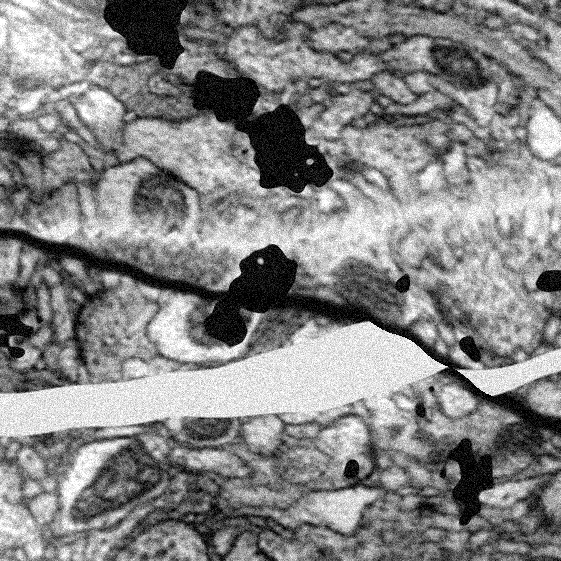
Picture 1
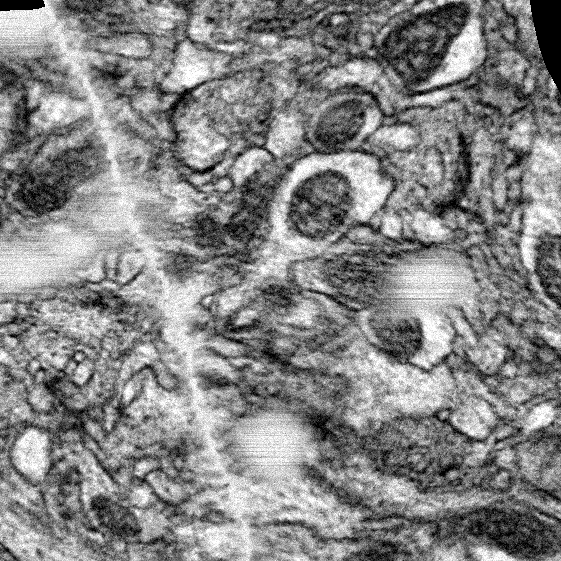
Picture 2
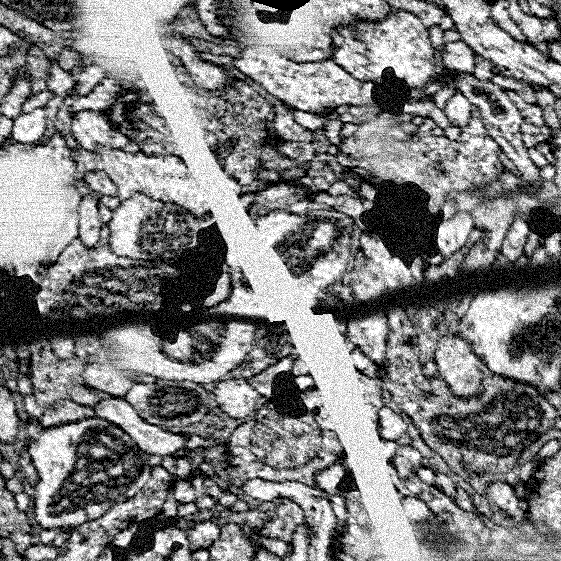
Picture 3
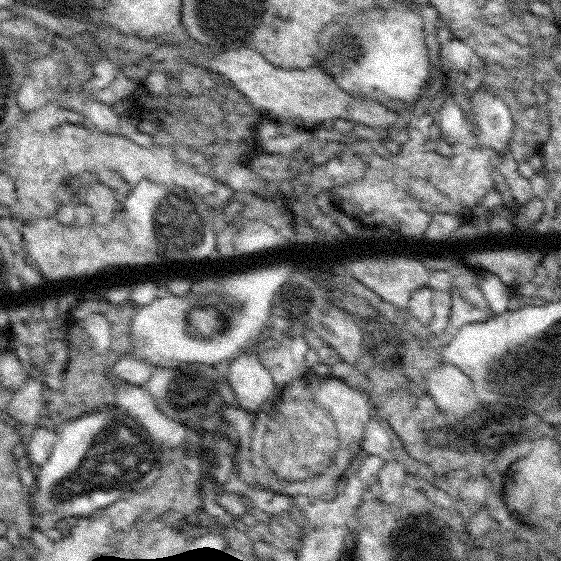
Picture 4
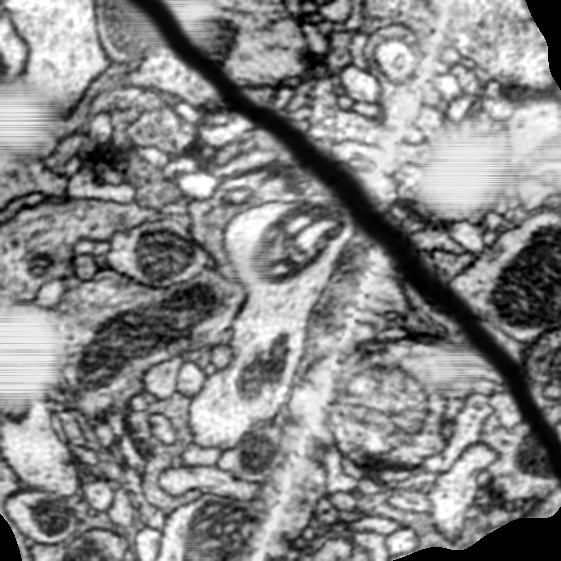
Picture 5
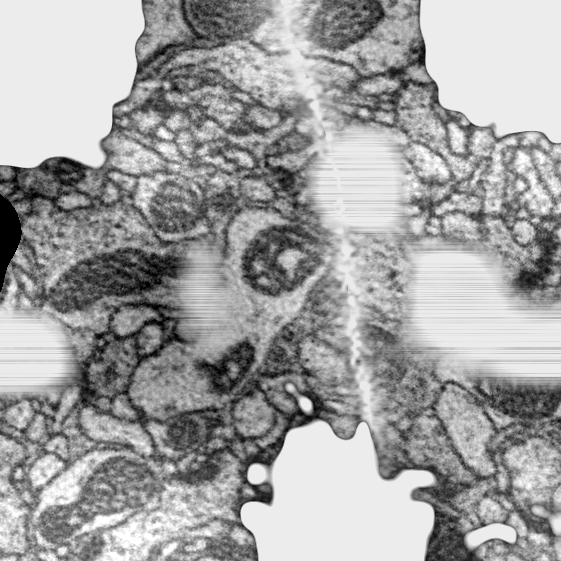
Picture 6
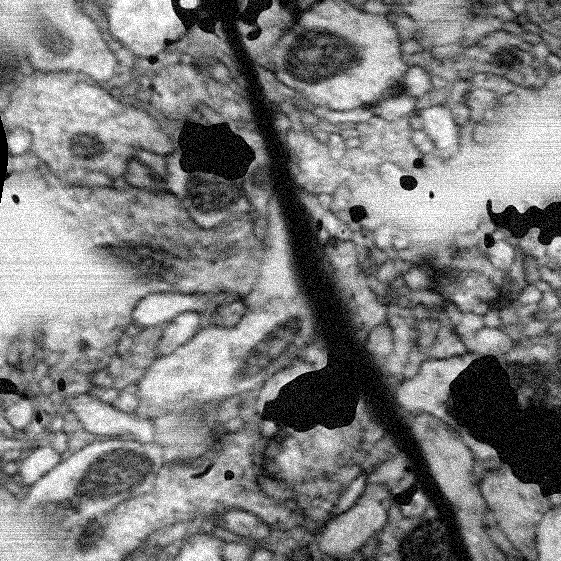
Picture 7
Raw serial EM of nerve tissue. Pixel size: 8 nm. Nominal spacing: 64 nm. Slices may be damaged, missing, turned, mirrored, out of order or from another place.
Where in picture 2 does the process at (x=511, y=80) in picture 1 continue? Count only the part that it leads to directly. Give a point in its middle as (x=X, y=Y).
(x=72, y=499)

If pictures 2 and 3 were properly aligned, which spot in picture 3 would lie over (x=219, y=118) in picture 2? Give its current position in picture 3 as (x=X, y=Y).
(x=307, y=430)

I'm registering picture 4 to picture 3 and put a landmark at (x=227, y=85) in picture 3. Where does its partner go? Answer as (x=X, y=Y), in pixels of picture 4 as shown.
(x=213, y=90)

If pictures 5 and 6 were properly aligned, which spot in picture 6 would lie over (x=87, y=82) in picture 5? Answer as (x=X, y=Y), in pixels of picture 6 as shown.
(x=157, y=39)

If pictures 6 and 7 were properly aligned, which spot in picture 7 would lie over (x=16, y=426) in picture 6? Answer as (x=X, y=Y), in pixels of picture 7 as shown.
(x=15, y=423)

